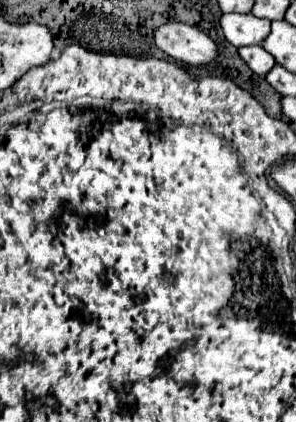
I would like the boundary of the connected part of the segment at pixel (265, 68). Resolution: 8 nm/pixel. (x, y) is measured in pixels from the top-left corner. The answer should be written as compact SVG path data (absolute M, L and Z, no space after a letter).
M248 45L248 47L240 47L238 49L238 53L240 53L240 57L248 63L248 67L254 71L254 73L258 73L258 75L266 75L274 65L276 65L276 61L274 61L274 57L262 47L262 45Z

